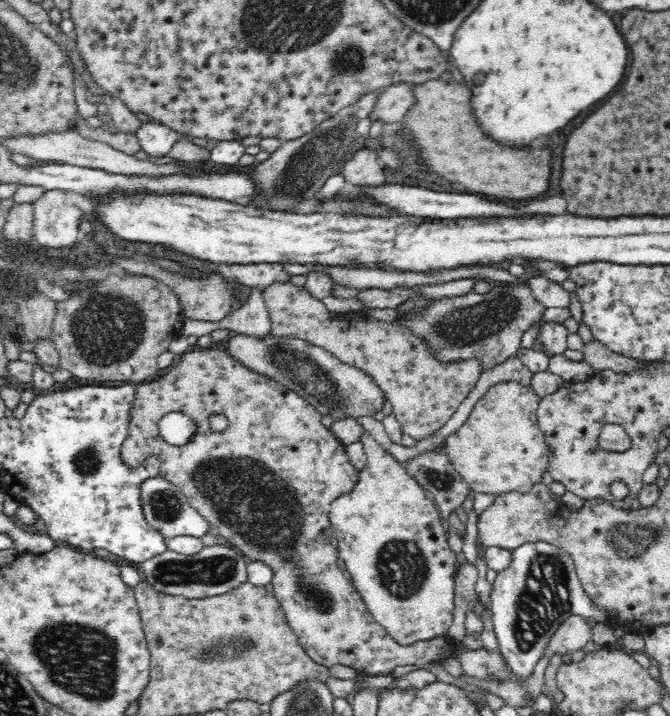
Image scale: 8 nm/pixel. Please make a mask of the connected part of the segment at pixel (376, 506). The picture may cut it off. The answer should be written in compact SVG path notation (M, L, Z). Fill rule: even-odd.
M365 430L362 439L360 440L363 445L368 464L364 470L359 471L359 480L356 486L348 493L344 493L340 498L336 498L330 506L329 512L329 526L333 531L334 542L338 550L338 556L344 560L346 564L346 573L350 574L350 578L354 580L354 588L358 590L358 593L362 595L362 601L364 606L368 607L369 614L372 618L380 623L380 626L384 627L390 636L398 643L402 645L414 644L414 642L425 641L434 639L438 636L442 636L442 632L446 632L451 627L454 620L454 608L455 608L455 575L457 574L456 554L448 546L448 536L446 528L442 528L442 514L439 513L437 506L434 506L432 500L426 498L424 490L418 485L418 482L408 474L404 469L403 464L398 462L396 458L393 458L382 446L376 442L372 436Z

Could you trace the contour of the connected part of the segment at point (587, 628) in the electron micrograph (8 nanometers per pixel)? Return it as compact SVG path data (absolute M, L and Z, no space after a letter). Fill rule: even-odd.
M569 616L556 629L550 638L544 655L572 654L576 650L584 649L587 642L592 640L592 624L586 616Z

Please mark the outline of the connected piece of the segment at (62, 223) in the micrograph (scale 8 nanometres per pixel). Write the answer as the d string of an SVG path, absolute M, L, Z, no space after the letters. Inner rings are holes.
M60 189L47 190L33 203L34 240L42 248L64 248L78 242L82 210L66 204Z

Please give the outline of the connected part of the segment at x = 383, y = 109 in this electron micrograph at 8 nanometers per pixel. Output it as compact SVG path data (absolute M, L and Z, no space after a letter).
M400 82L382 89L374 110L368 114L368 118L373 122L383 120L387 127L388 124L398 122L412 104L414 104L413 85Z

